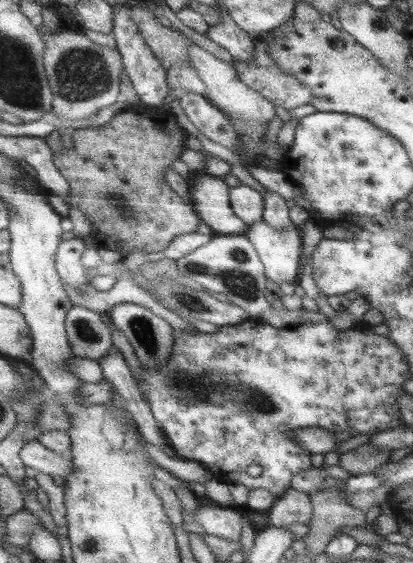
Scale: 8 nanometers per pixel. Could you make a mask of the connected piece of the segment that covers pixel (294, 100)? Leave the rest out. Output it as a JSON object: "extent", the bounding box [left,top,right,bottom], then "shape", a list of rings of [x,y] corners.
{"extent":[234,38,315,111],"shape":[[[265,38],[253,39],[255,44],[256,61],[253,64],[234,60],[237,75],[243,83],[253,90],[263,94],[275,105],[288,111],[310,104],[315,99],[315,91],[301,83],[299,79],[291,77],[283,67],[279,67],[274,57],[267,50]]]}

